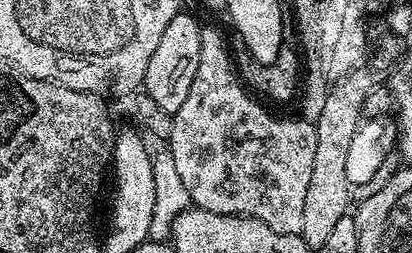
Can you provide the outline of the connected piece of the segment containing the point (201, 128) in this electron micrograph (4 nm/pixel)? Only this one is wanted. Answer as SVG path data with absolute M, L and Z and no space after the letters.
M202 25L199 68L195 68L195 80L191 80L191 92L187 92L183 108L173 113L174 123L167 149L171 156L175 156L175 169L193 206L220 214L244 214L247 218L263 220L263 224L275 228L275 232L300 234L303 199L307 196L307 184L311 184L311 164L315 164L317 127L310 119L308 122L305 118L276 118L260 104L243 85L231 46L225 43L224 36L213 26Z

